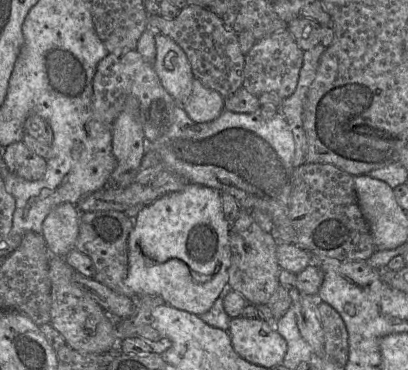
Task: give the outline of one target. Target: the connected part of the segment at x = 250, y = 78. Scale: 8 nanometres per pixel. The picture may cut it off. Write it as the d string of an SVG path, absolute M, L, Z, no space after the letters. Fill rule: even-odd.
M289 30L276 32L256 41L245 55L242 87L258 97L265 92L276 93L283 99L291 96L298 84L303 53Z

